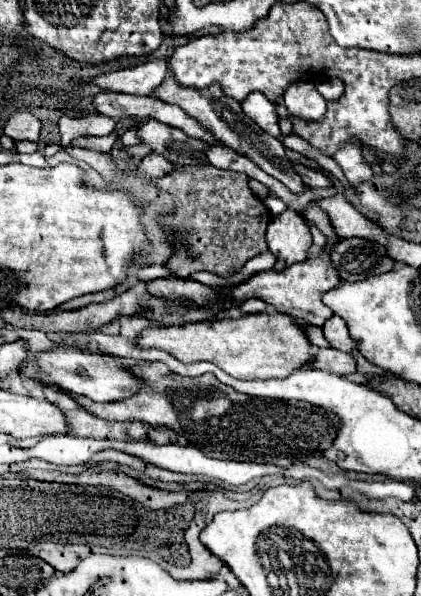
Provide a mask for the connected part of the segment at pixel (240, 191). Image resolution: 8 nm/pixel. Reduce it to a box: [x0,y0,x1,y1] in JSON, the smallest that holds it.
[155,164,273,278]

